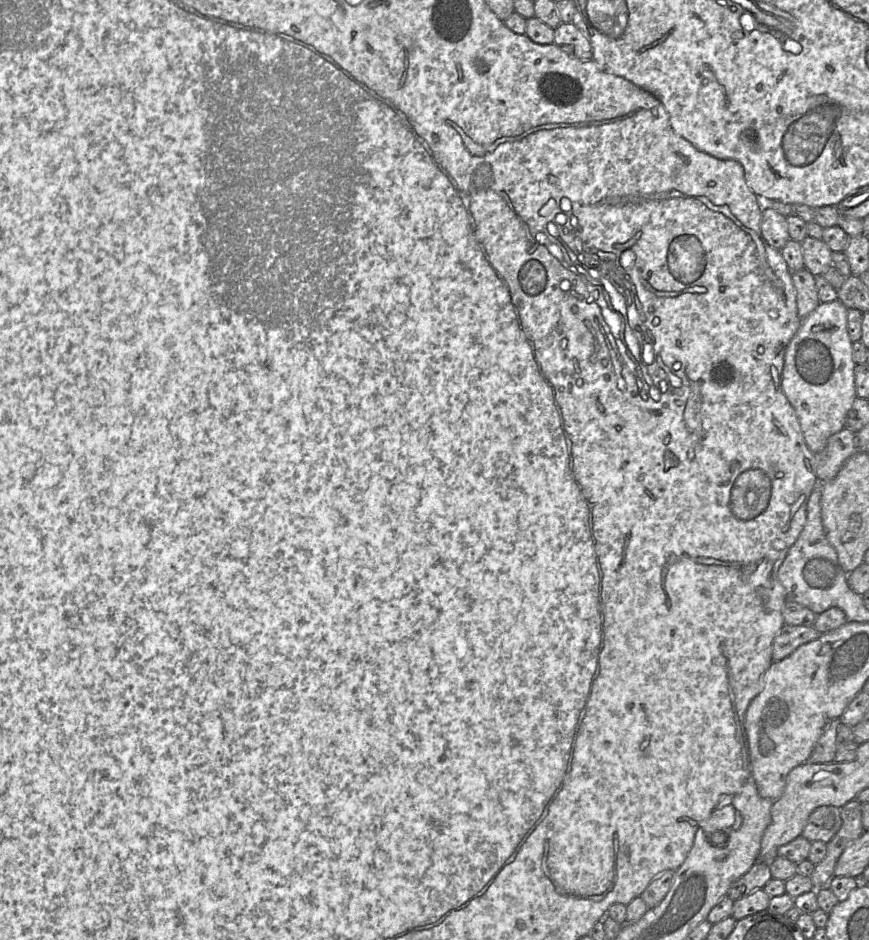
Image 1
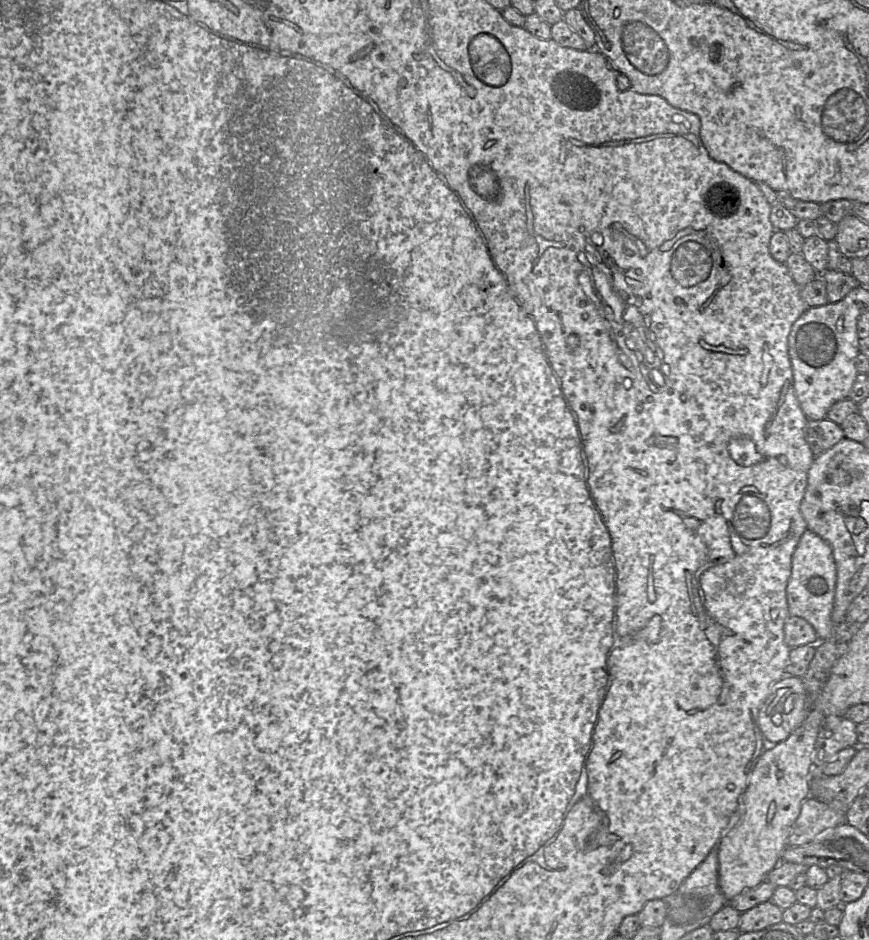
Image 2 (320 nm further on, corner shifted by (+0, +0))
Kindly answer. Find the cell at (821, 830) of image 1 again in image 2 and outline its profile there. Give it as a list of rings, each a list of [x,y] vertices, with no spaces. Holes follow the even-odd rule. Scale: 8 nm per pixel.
[[[809,796],[802,804],[800,814],[788,838],[788,846],[807,845],[845,822],[846,813]]]

